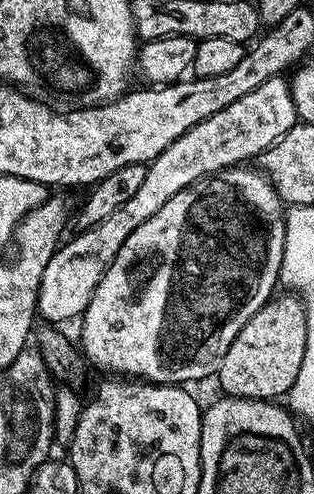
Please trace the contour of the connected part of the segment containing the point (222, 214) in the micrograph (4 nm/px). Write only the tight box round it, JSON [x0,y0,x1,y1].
[81,166,285,385]

